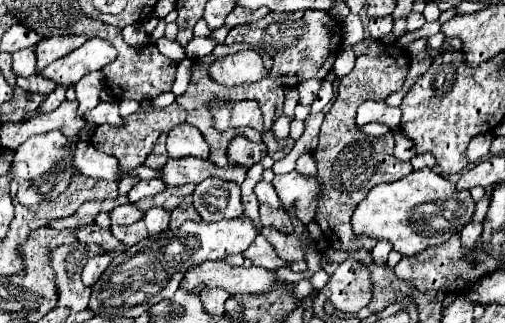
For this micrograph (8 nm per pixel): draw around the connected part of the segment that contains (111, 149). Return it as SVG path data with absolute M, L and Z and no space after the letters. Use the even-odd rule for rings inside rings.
M176 101L164 109L142 109L142 111L138 109L136 113L132 113L128 117L128 125L122 129L112 127L112 125L100 125L92 135L92 145L108 155L118 157L120 169L130 171L146 161L146 157L150 155L150 149L154 147L160 133L168 133L170 129L174 129L176 125L180 125L184 121L186 121L186 111Z

